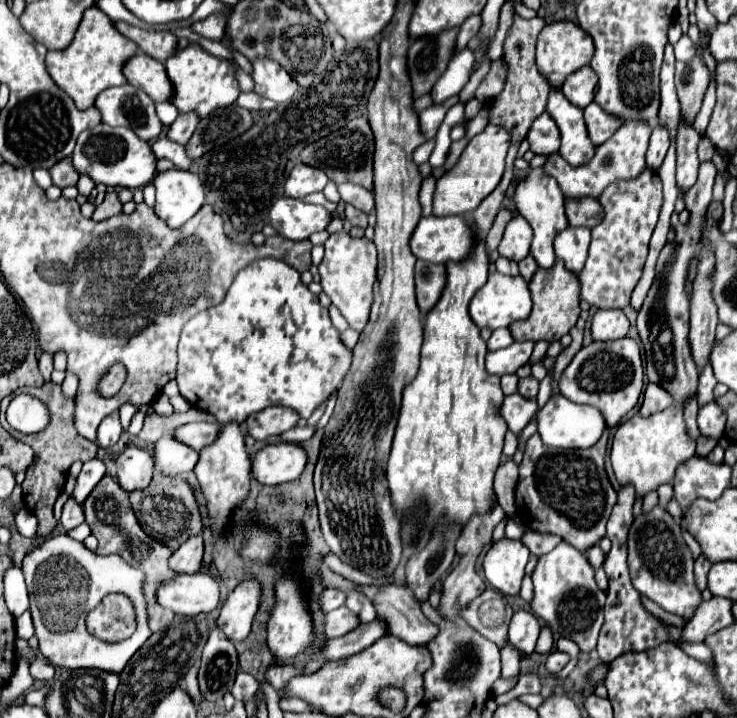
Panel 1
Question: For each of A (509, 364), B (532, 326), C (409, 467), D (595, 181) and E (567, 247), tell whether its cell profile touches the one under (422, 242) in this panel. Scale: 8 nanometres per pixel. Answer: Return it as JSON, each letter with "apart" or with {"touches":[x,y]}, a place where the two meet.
{"A":"apart","B":"apart","C":{"touches":[466,256]},"D":"apart","E":"apart"}

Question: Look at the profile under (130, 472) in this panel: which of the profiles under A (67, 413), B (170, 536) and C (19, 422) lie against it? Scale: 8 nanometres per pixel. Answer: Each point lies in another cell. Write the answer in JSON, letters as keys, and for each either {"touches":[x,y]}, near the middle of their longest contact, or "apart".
{"A":"apart","B":{"touches":[146,486]},"C":"apart"}

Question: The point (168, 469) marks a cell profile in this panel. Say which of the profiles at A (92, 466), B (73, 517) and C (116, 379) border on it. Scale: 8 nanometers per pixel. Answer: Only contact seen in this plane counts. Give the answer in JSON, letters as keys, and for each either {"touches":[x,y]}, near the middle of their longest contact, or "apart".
{"A":"apart","B":"apart","C":"apart"}

